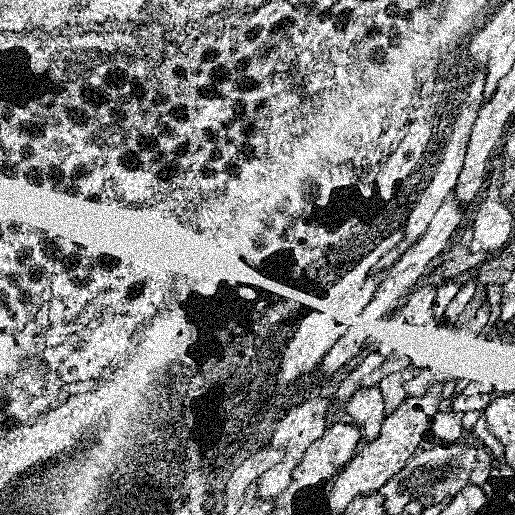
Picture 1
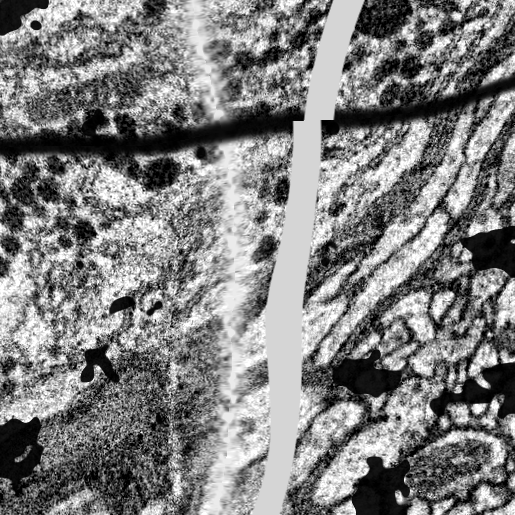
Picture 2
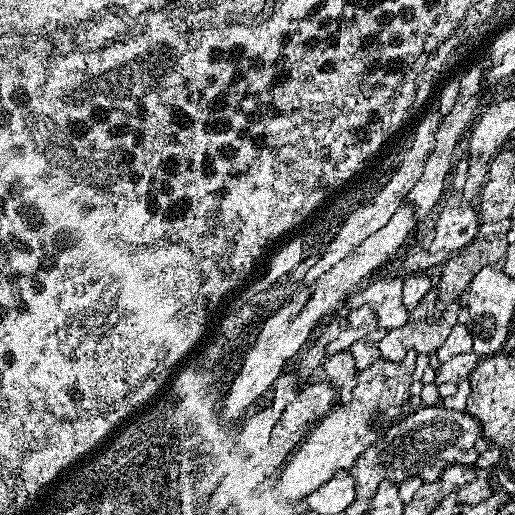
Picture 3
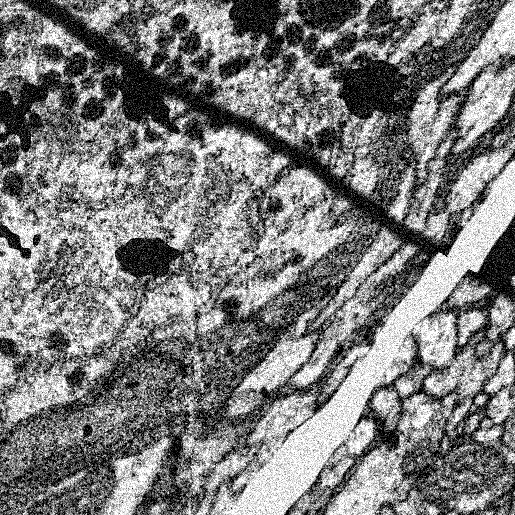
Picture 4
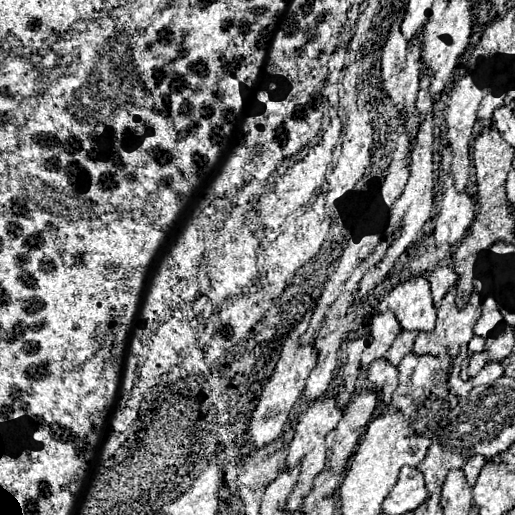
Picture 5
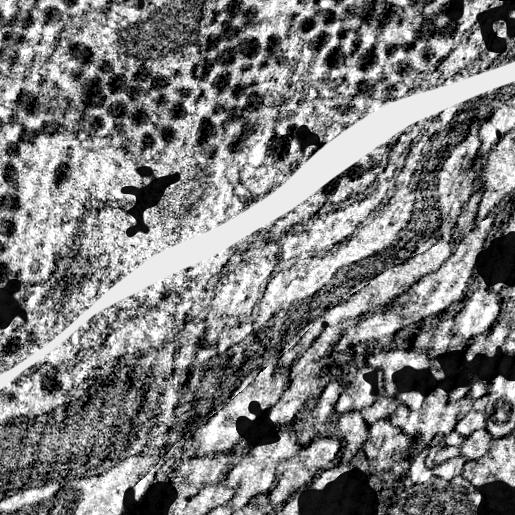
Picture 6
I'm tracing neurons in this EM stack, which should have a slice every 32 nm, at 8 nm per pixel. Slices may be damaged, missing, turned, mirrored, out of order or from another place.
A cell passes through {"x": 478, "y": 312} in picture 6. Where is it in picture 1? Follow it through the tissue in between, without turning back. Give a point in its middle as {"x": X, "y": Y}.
{"x": 493, "y": 226}

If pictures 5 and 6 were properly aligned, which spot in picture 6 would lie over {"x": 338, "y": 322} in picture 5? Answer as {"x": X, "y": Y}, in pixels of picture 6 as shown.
{"x": 328, "y": 352}

